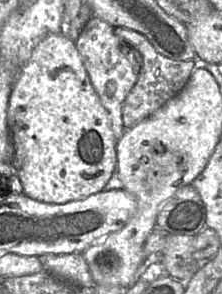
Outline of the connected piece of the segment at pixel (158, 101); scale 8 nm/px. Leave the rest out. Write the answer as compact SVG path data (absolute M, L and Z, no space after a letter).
M116 27L114 32L120 40L128 43L132 48L138 51L142 58L142 66L138 79L126 95L121 108L123 125L125 129L130 129L149 117L168 100L178 94L189 80L199 62L197 59L176 61L166 58L156 52L143 35L127 28Z

